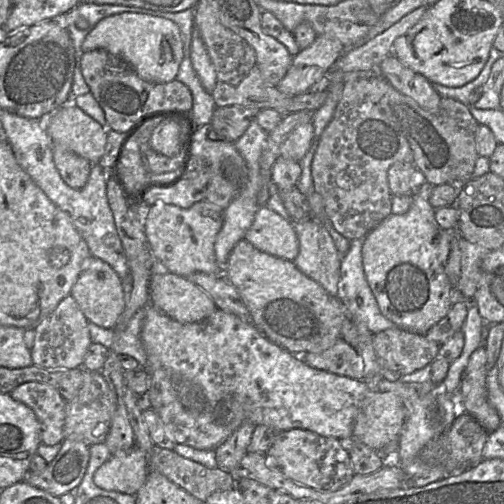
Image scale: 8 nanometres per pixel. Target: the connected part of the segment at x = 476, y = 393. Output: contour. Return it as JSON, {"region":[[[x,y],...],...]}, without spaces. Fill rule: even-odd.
{"region":[[[479,346],[469,357],[458,388],[459,408],[471,415],[488,433],[501,423],[496,409],[488,401],[486,351]]]}

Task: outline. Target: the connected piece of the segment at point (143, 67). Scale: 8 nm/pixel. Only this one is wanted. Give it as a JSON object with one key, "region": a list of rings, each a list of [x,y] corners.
{"region":[[[120,13],[100,20],[82,44],[83,52],[96,49],[106,50],[124,60],[141,79],[150,83],[167,83],[175,80],[183,59],[183,41],[179,27],[171,20],[139,13]]]}

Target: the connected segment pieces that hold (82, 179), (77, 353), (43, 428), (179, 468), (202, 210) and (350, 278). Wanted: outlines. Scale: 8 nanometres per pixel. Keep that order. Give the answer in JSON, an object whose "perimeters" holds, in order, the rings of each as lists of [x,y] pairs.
{"perimeters":[[[[53,144],[54,163],[65,183],[74,189],[83,188],[89,178],[92,163],[62,144]]],[[[71,295],[63,298],[53,312],[35,328],[34,345],[30,350],[32,364],[47,370],[84,368],[84,358],[92,344],[88,322]]],[[[36,381],[17,386],[10,396],[30,407],[40,425],[41,443],[53,446],[64,440],[66,401],[54,387]]],[[[154,445],[147,460],[148,472],[159,472],[203,502],[215,492],[236,487],[235,479],[229,472],[220,468],[209,469],[178,455],[174,450]]],[[[207,200],[198,201],[188,208],[158,202],[143,212],[143,230],[160,268],[182,277],[190,277],[196,272],[223,274],[214,251],[223,220],[224,208]]],[[[363,239],[350,240],[350,248],[341,257],[339,298],[355,324],[364,323],[376,334],[395,325],[380,311],[376,298],[366,280],[363,262]]]]}

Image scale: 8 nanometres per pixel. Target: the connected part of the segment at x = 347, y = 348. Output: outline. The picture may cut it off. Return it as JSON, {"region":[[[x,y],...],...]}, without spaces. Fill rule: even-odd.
{"region":[[[342,338],[325,351],[302,354],[301,358],[307,365],[322,371],[357,380],[364,378],[363,358]]]}

